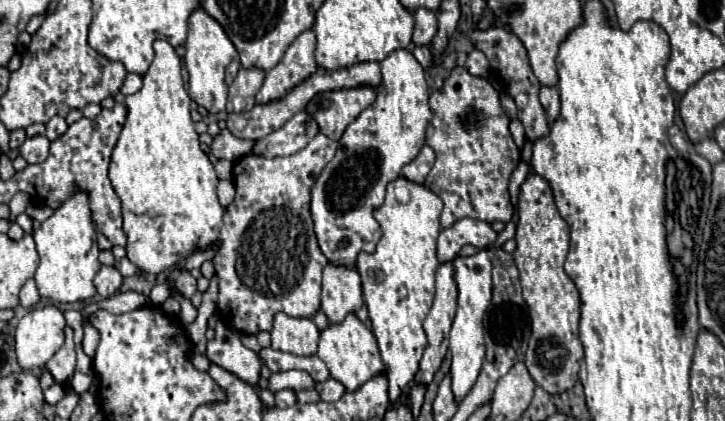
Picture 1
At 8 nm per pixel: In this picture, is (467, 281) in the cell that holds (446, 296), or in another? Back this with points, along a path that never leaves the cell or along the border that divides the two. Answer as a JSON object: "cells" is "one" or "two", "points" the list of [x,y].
{"cells":"two","points":[[448,355],[449,334],[457,311],[458,300],[458,290],[456,280],[454,277],[455,267],[453,264],[453,260]]}

